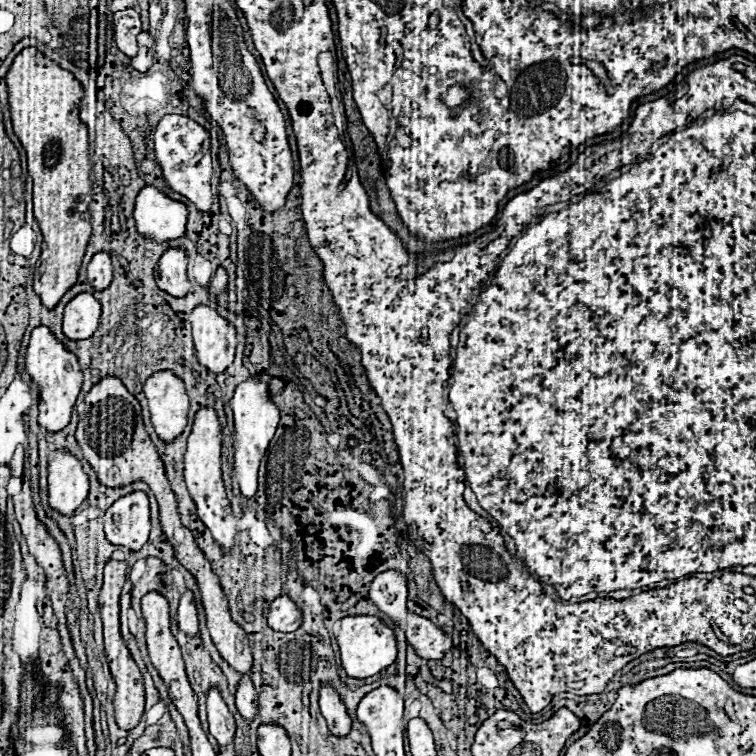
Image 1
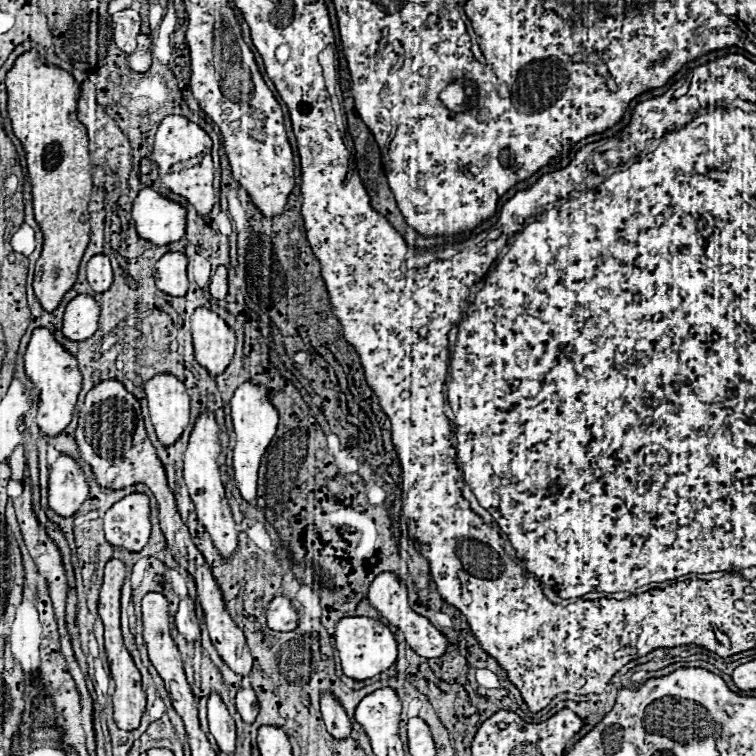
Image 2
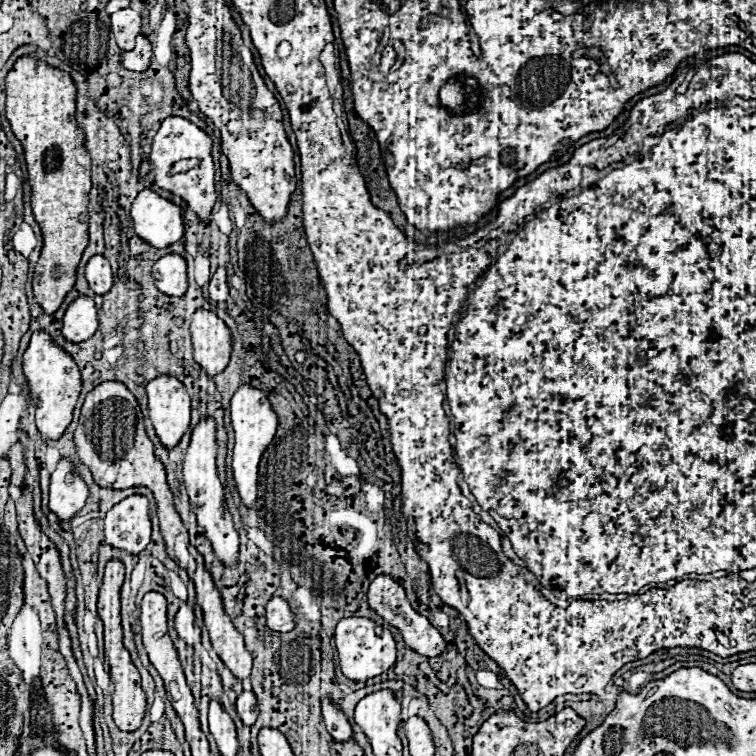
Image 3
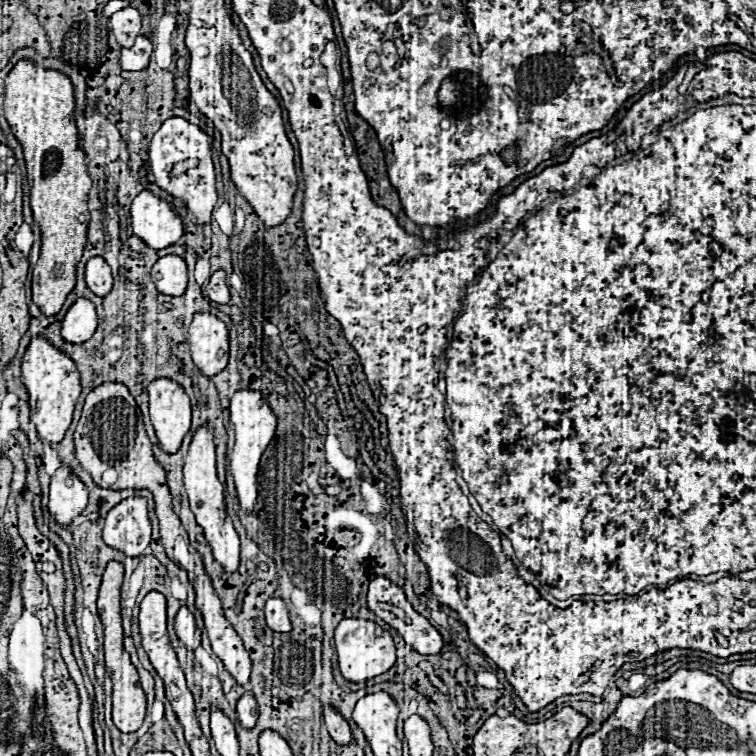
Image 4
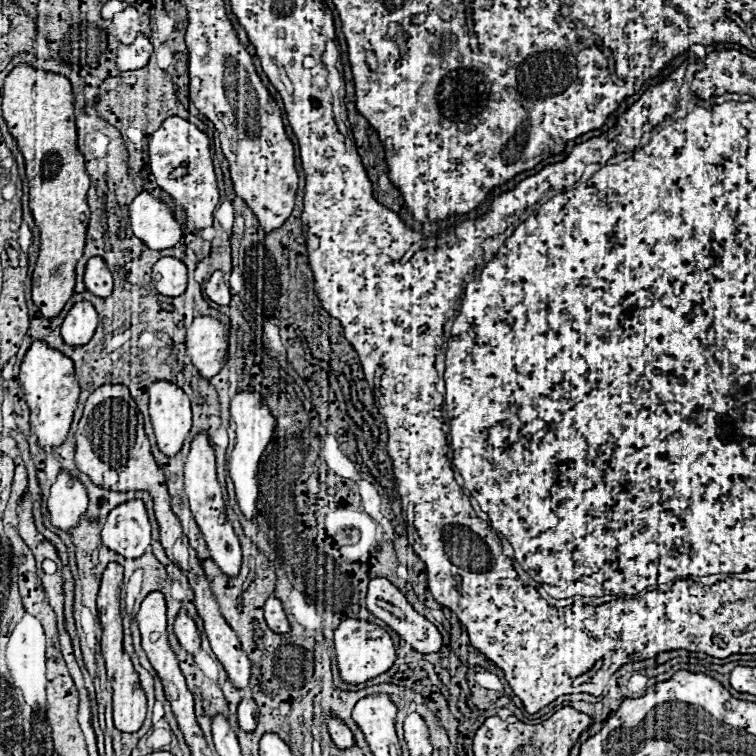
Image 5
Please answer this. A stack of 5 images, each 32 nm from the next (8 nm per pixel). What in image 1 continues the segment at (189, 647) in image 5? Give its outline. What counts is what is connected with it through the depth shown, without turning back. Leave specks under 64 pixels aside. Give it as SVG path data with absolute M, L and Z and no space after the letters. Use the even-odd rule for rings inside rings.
M186 590L182 594L182 598L180 598L178 626L188 636L196 636L198 634L198 612L196 612L196 602L194 602L194 596L192 596L190 590Z

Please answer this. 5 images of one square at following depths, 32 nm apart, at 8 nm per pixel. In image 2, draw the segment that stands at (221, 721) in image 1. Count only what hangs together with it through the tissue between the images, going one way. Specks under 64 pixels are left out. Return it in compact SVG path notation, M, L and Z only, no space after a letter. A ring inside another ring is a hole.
M212 692L208 696L208 722L210 722L210 734L216 738L222 752L234 752L236 748L236 726L234 718L226 710L222 698Z

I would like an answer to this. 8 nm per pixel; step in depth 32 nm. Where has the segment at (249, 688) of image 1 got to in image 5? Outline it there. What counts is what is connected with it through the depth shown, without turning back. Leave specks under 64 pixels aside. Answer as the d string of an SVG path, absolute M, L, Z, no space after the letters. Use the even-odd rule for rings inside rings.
M242 698L238 704L238 724L244 732L252 732L252 728L256 728L256 720L258 720L258 706L256 702L250 698Z

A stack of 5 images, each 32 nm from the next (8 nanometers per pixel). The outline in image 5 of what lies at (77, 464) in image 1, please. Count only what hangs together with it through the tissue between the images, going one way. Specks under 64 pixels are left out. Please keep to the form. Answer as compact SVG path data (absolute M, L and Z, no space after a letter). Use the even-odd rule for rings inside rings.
M60 470L48 498L48 512L52 524L62 530L72 530L78 524L78 518L86 512L86 506L86 488L76 478L72 478L68 470Z

